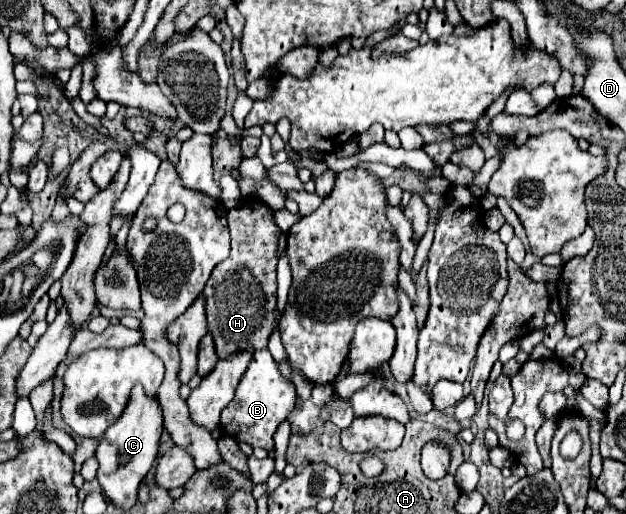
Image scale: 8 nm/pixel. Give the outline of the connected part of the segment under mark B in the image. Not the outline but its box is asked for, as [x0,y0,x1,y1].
[220,349,296,451]

